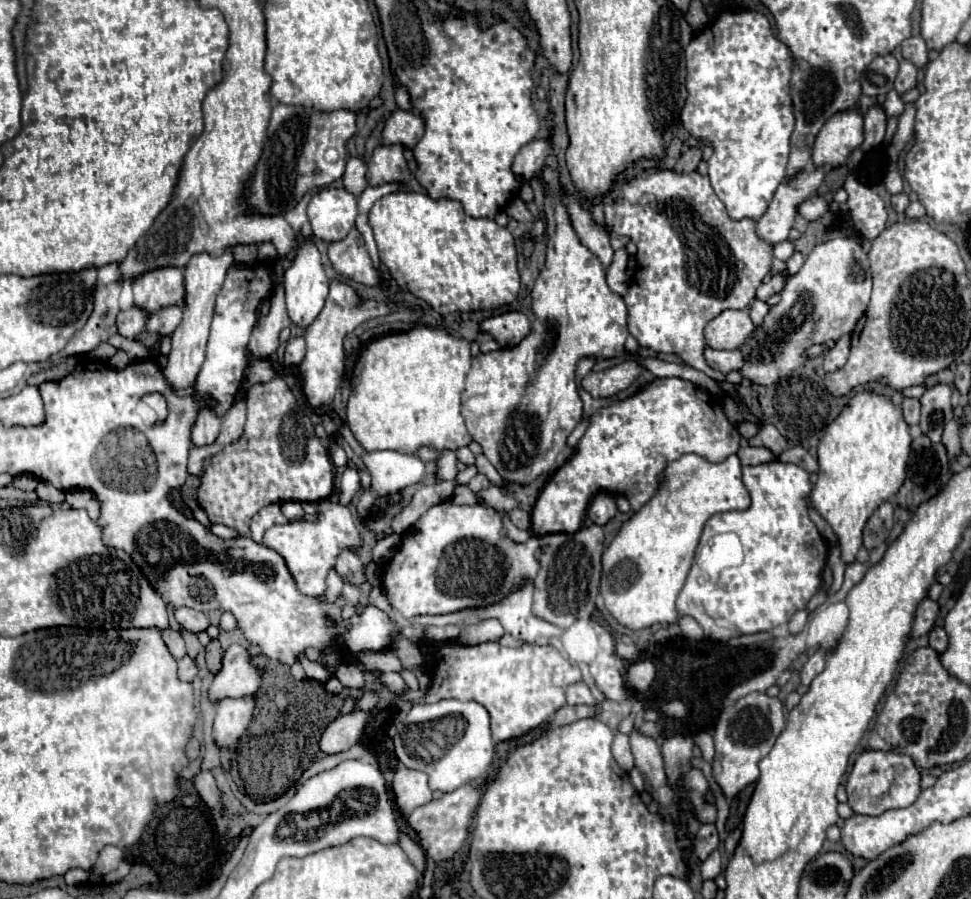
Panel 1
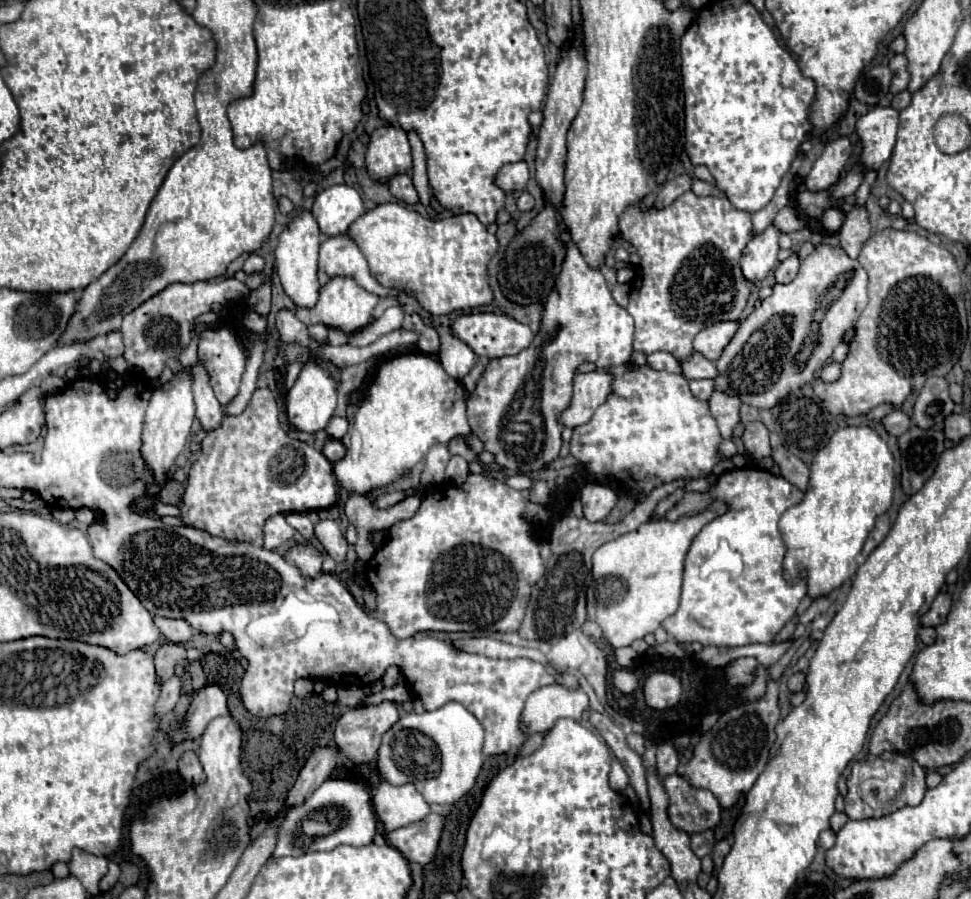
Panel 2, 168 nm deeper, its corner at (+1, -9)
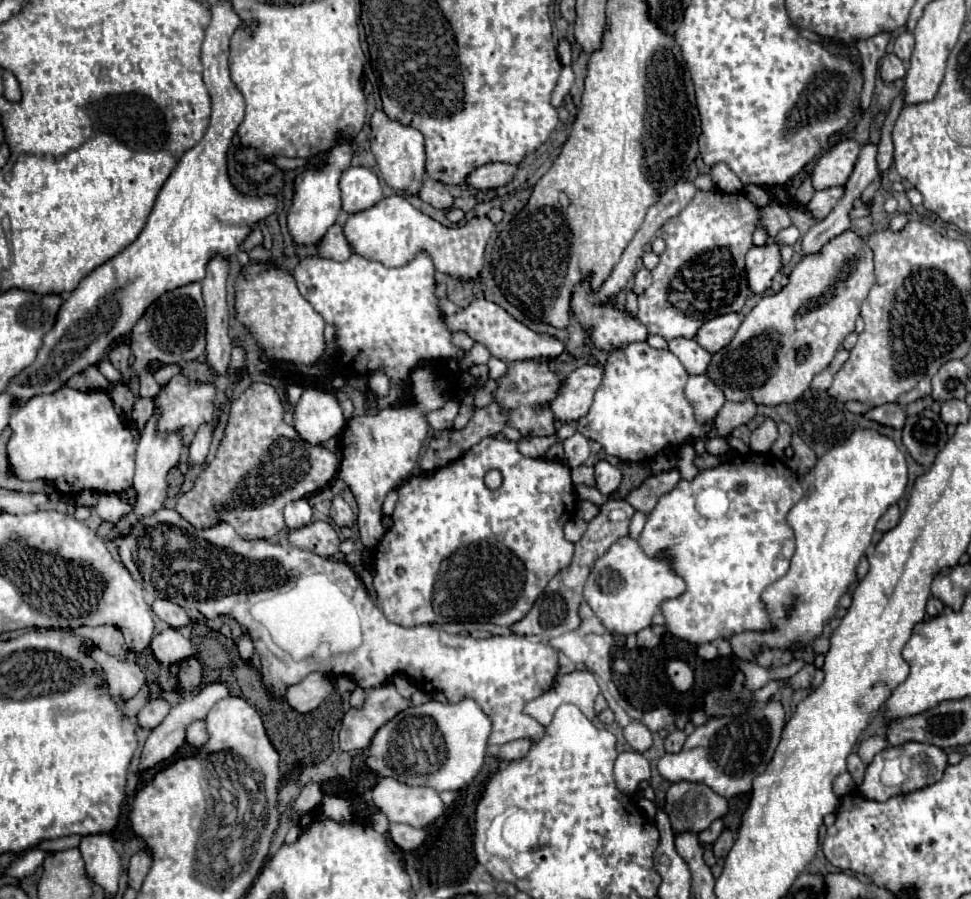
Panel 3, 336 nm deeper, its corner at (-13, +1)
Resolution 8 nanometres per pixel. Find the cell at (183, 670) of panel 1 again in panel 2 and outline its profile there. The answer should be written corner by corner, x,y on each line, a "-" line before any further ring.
179,676
169,678
169,680
161,686
161,696
159,696
159,702
157,702
157,706
155,706
157,716
165,716
165,714
169,714
169,712
175,708
177,700
179,700
179,696
181,696
181,686
183,686
183,680
181,680

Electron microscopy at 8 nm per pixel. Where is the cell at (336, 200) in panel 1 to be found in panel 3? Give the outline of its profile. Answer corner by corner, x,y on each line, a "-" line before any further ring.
351,166
341,176
341,200
347,214
371,208
383,198
379,178
365,166

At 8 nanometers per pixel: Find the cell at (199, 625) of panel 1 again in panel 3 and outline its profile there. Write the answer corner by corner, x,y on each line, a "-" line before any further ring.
153,600
151,608
157,614
157,618
163,620
163,622
167,622
171,628
187,626
191,622
191,618
187,616
187,612
183,608
179,608
177,604
171,604
169,600

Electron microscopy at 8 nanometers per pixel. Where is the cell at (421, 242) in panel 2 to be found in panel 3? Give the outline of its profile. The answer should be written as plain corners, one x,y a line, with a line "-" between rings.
393,194
363,212
351,214
343,226
343,234
355,254
367,260
381,262
387,268
399,268
411,262
417,252
427,250
439,272
451,274
461,280
475,280
483,268
485,246
493,228
495,224
487,216
473,218
467,224
459,224
453,228
441,226
433,218
413,208
405,196

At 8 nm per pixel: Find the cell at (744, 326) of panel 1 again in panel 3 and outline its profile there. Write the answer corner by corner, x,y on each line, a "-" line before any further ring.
725,314
725,316
717,316
713,320
707,320
699,332
695,334
695,340
699,342
701,348
705,348
707,352
715,354
721,348
725,348
731,338
735,336
737,328
741,324
739,314

